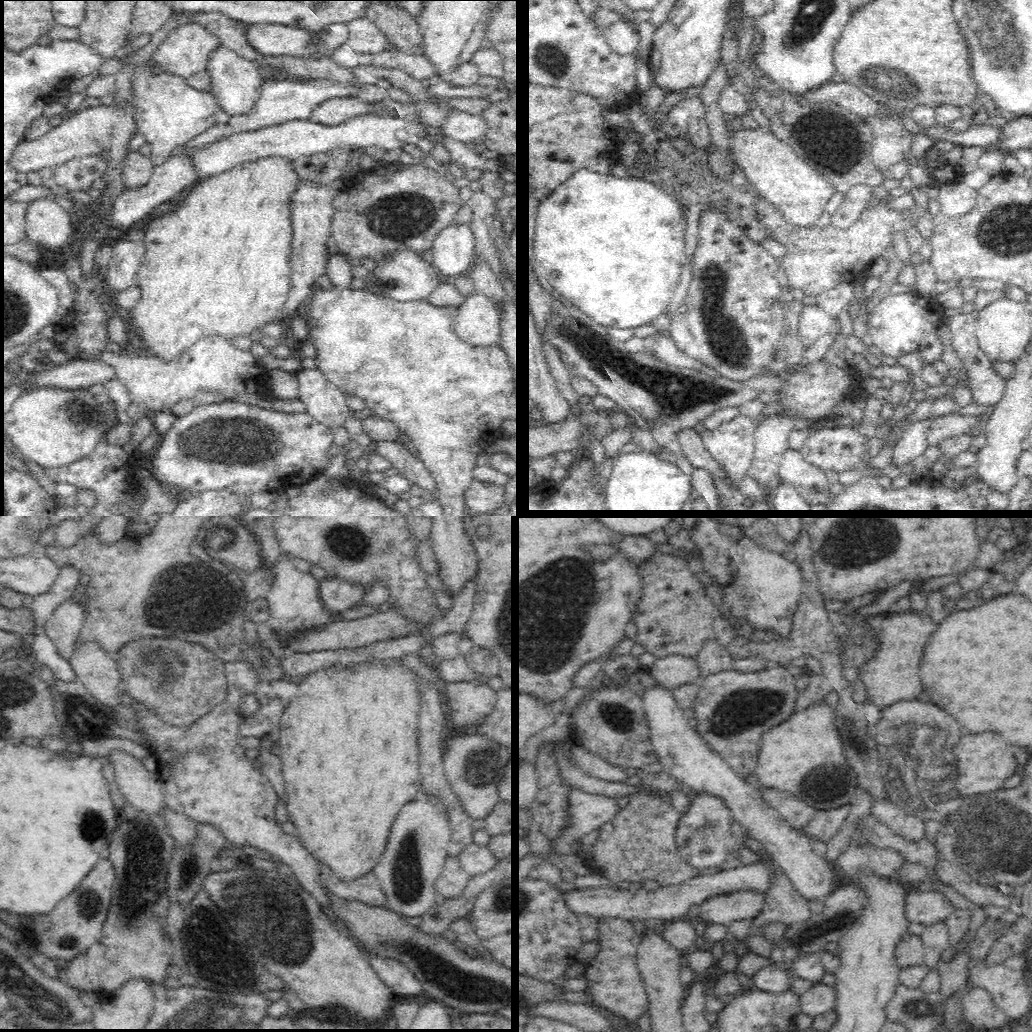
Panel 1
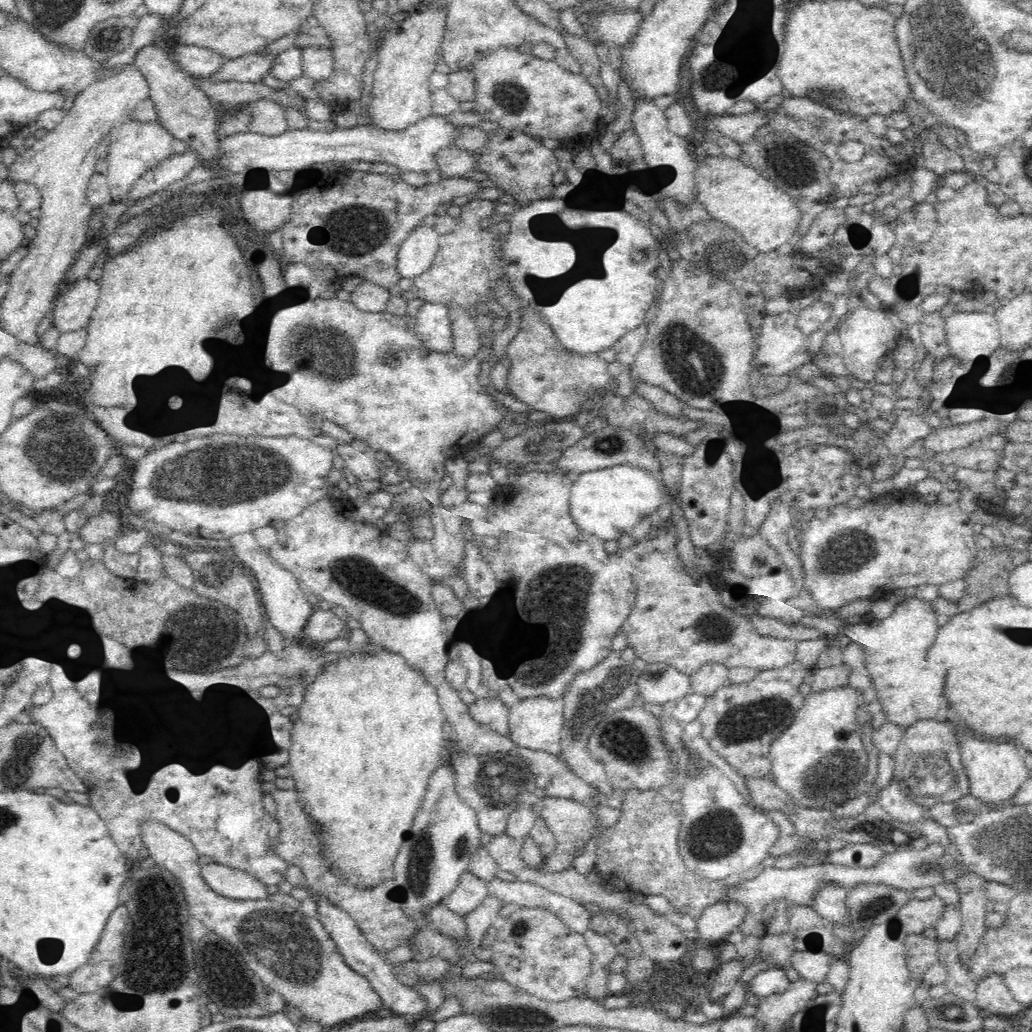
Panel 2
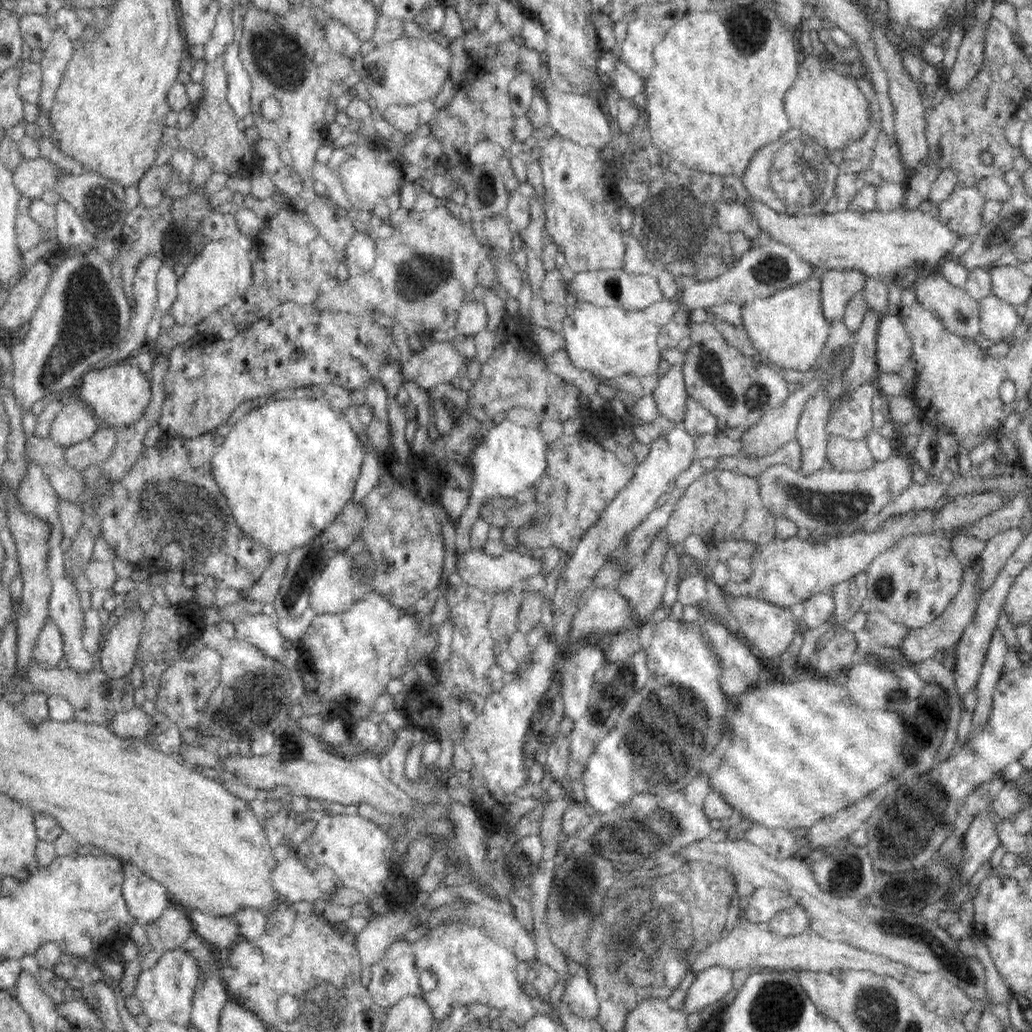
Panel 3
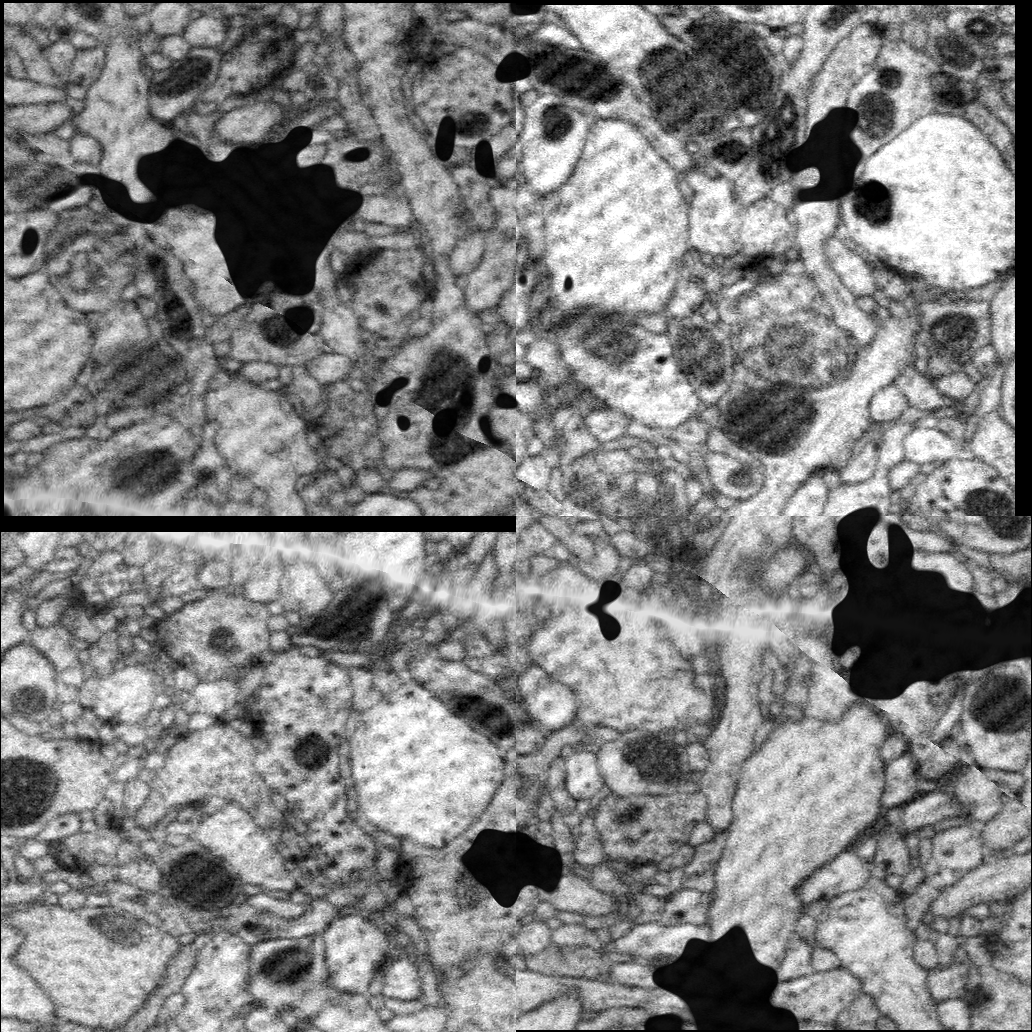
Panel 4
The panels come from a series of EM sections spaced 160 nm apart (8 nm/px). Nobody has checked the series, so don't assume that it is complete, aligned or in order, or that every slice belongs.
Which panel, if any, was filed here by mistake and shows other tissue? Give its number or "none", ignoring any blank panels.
none

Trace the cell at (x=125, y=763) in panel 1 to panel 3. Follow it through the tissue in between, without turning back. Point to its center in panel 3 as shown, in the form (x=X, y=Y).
(x=710, y=985)

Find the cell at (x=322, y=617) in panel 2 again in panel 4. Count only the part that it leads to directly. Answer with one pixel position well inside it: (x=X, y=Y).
(x=603, y=427)

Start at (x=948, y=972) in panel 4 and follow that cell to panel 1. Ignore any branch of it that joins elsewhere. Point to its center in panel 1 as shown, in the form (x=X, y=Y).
(x=109, y=6)

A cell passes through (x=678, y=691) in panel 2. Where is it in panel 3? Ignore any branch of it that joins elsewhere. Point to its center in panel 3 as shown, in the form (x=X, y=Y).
(x=670, y=393)

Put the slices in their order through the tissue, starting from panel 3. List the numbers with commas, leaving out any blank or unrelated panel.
3, 4, 1, 2

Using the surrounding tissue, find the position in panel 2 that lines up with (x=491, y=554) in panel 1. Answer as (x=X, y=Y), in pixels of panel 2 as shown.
(x=494, y=575)

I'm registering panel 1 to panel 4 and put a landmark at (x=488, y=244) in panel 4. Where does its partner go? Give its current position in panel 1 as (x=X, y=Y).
(x=498, y=767)

